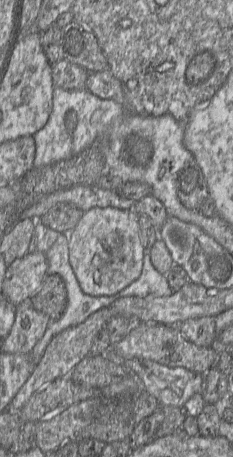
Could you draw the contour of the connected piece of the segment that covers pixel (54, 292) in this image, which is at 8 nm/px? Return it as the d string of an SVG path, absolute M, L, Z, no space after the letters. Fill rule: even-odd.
M57 274L47 275L41 287L31 297L32 306L47 315L51 321L62 317L67 302L65 282Z

